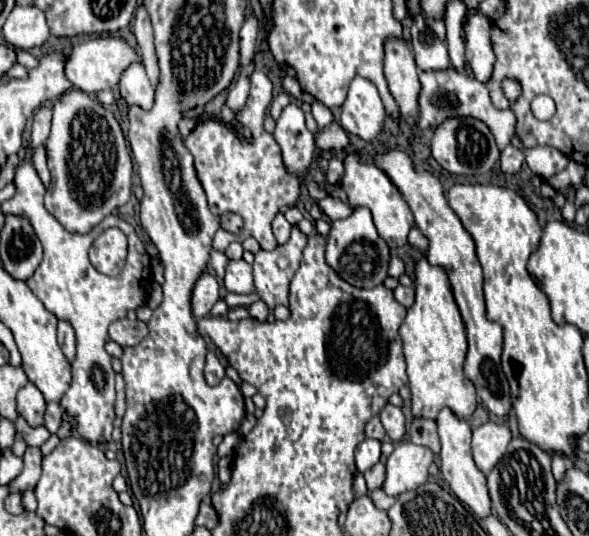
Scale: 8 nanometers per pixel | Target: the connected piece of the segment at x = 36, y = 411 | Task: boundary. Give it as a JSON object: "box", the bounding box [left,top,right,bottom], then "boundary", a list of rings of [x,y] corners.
{"box":[17,382,47,428],"boundary":[[[31,382],[17,392],[17,412],[21,418],[27,420],[31,428],[45,426],[45,408],[47,402],[43,394]]]}

